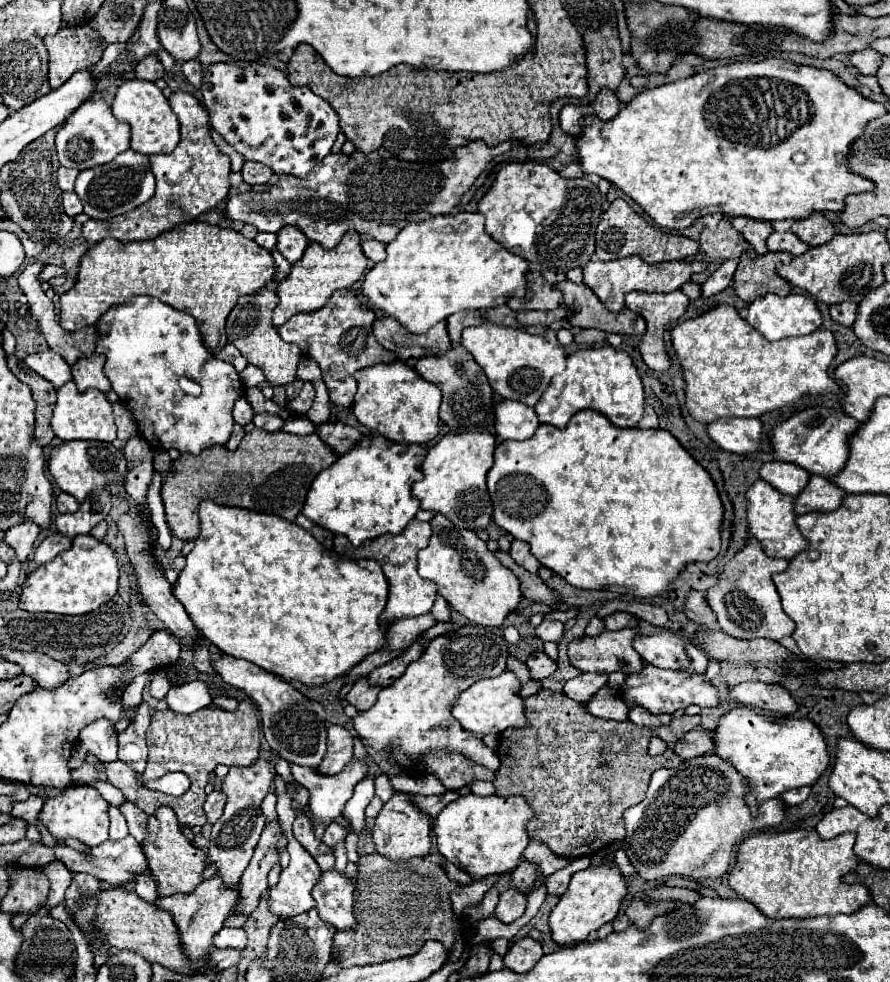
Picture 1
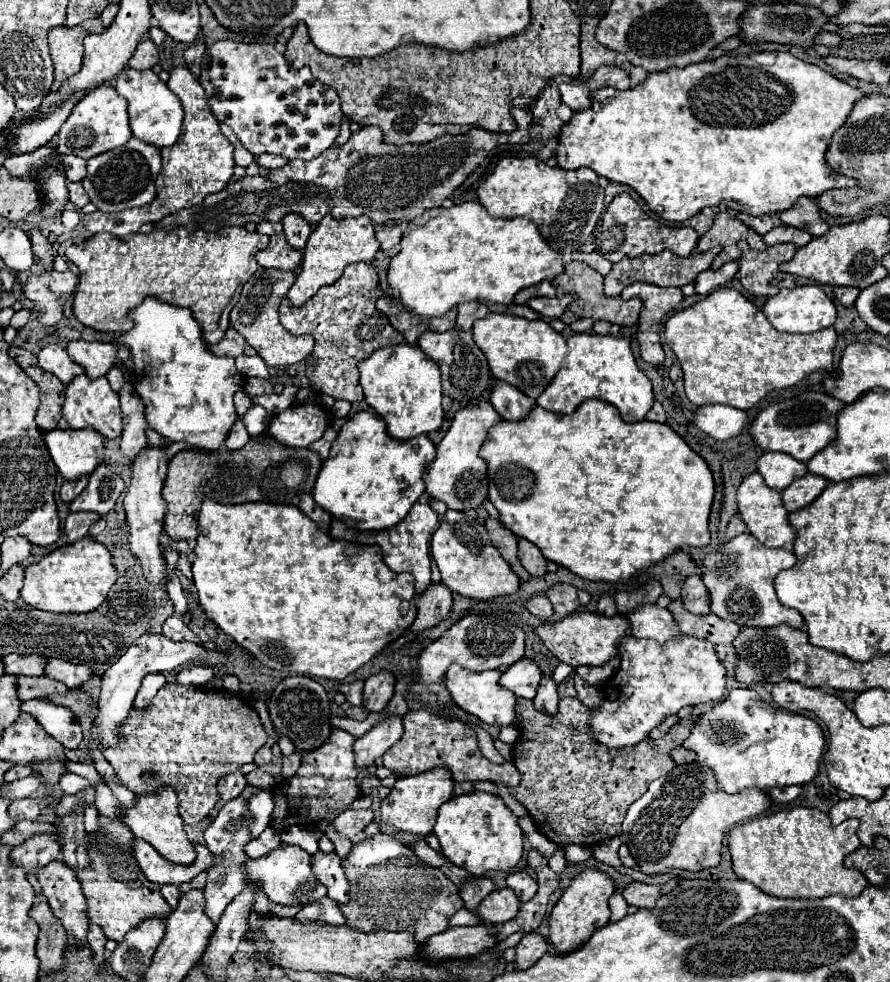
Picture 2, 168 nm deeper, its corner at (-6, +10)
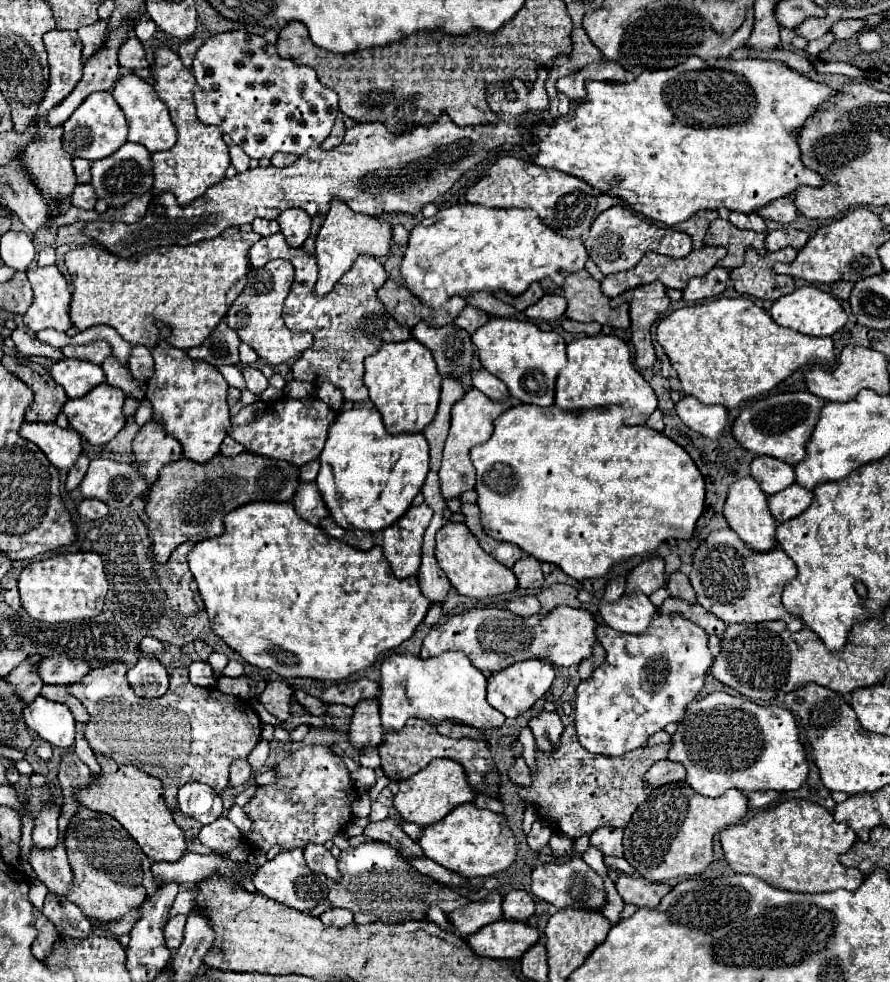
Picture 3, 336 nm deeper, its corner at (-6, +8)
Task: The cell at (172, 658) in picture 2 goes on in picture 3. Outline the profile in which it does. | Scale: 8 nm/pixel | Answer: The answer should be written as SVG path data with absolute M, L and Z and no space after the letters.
M144 637L144 639L140 641L138 651L140 651L142 655L148 655L148 657L158 657L158 655L164 655L164 643L158 641L158 639L154 639L154 637Z

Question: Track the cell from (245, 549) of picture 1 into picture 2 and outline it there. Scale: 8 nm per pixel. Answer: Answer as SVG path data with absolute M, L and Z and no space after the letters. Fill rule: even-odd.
M204 499L200 511L200 527L198 527L198 543L194 549L194 563L192 575L194 585L198 589L200 607L206 611L208 619L212 619L224 633L228 633L240 647L244 647L250 655L254 655L260 663L270 669L284 671L290 675L312 675L312 677L326 677L326 679L344 679L346 675L354 673L362 665L366 665L374 655L378 655L388 643L398 639L406 629L410 629L412 621L416 619L416 605L414 605L414 581L410 573L394 573L382 559L380 545L356 545L342 539L332 539L326 535L318 525L300 513L294 505L276 505L276 503L242 503L242 505L220 505L214 501ZM402 603L408 603L408 613L402 613Z

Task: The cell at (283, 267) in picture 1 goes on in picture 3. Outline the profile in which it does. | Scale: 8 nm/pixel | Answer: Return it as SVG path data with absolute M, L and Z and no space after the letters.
M282 233L262 237L250 248L250 265L256 269L275 259L288 259L295 269L294 285L284 301L282 313L286 327L294 333L308 331L314 335L314 345L306 349L292 367L294 379L308 383L332 383L342 391L346 401L366 401L368 389L362 383L364 359L376 353L384 343L406 341L410 337L410 329L398 325L376 297L376 291L388 279L382 263L368 255L358 257L350 271L342 275L340 283L334 285L330 295L316 297L313 287L318 278L318 266L312 255L308 255L304 249L292 249L284 241Z

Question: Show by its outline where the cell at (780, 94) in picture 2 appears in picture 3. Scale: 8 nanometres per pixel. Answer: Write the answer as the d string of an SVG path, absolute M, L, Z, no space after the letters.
M690 57L672 69L644 71L632 83L586 81L586 91L586 99L574 103L568 115L558 117L552 125L538 125L538 155L534 163L580 177L594 189L620 197L634 211L668 227L700 209L726 207L754 213L774 199L792 195L800 185L824 185L824 177L800 161L796 137L816 109L822 109L836 91L790 69L782 61L704 61Z

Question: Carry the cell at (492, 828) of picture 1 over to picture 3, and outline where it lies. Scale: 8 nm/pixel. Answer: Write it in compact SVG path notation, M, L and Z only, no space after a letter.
M464 803L450 811L442 821L424 827L424 833L418 843L428 859L450 871L456 871L466 879L490 877L500 871L506 871L510 869L518 853L518 845L512 829L508 827L506 817L488 809L478 809L474 803Z

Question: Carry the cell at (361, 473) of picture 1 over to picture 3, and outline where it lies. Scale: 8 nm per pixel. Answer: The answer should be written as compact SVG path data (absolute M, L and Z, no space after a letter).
M352 407L342 411L328 431L316 485L336 525L380 531L408 511L424 485L428 469L430 455L422 433L390 435L374 407Z

